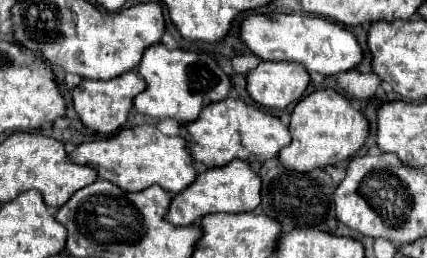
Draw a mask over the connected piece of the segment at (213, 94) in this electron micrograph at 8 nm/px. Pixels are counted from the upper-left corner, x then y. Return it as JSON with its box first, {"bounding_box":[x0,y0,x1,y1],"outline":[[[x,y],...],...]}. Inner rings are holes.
{"bounding_box":[134,43,230,123],"outline":[[[160,43],[144,51],[136,73],[146,81],[146,91],[134,99],[134,109],[154,119],[176,119],[178,123],[194,121],[198,119],[204,105],[222,101],[230,89],[230,77],[210,55],[182,49],[170,51]]]}

